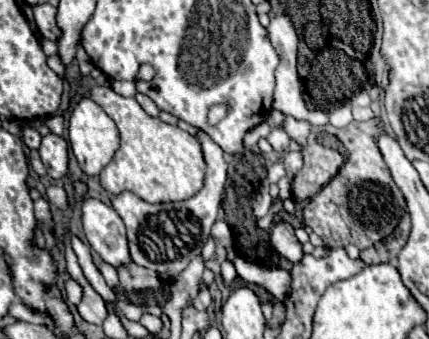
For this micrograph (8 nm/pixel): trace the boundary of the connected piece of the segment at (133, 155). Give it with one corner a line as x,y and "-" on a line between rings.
96,86
90,90
90,98
114,120
120,130
120,148
116,150
110,164
100,172
100,184
110,194
130,190
146,202
178,202
194,196
204,184
206,162
200,150
200,142
170,126
160,118
148,116
134,98
124,98
112,88

